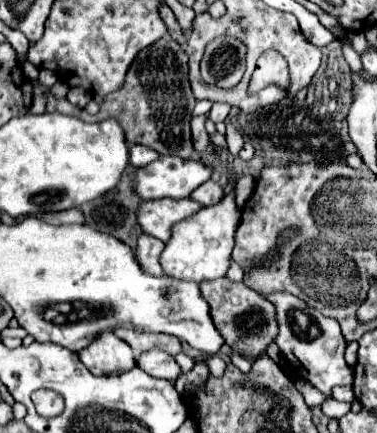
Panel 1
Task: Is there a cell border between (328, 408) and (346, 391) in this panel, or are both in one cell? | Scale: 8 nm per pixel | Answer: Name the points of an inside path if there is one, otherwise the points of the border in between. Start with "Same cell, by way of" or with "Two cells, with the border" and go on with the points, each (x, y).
Two cells, with the border (332, 397), (334, 399), (337, 399), (338, 401), (342, 401), (343, 403), (351, 403)

